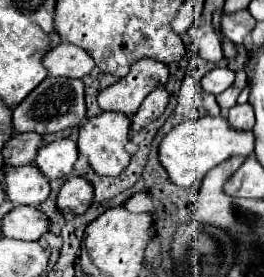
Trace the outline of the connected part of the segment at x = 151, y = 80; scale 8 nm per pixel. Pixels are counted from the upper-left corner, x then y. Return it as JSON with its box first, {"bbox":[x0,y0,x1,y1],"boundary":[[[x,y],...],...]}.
{"bbox":[99,57,169,115],"boundary":[[[147,57],[137,59],[135,65],[131,65],[129,75],[121,77],[117,83],[99,93],[99,107],[103,111],[123,111],[125,115],[133,115],[153,87],[165,85],[167,79],[169,69],[165,63]]]}

